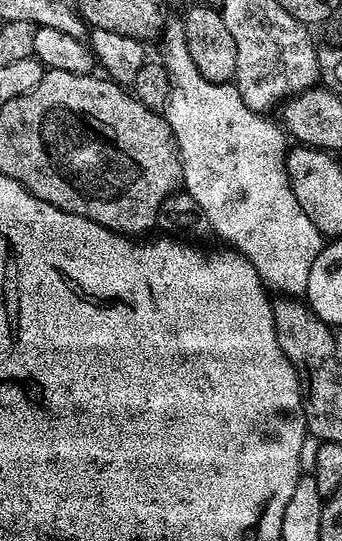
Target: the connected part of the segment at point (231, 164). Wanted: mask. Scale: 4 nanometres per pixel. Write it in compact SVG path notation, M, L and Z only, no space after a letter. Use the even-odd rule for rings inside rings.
M165 19L162 24L162 41L164 40L164 57L162 63L166 74L170 78L170 98L168 99L168 107L166 109L166 119L170 130L176 139L176 149L180 151L180 174L182 177L183 191L189 192L194 198L194 202L198 202L198 206L202 206L202 210L208 219L209 229L213 233L217 232L221 236L225 245L231 246L237 252L241 252L243 256L254 266L254 270L258 270L260 279L265 285L278 288L278 292L287 294L289 297L299 297L307 290L307 279L312 276L312 263L314 258L318 258L321 248L324 247L325 237L320 235L319 230L314 226L314 222L310 222L310 218L306 218L306 214L302 210L302 206L298 206L298 198L294 198L294 190L288 181L288 171L284 168L286 159L286 147L284 148L285 133L282 131L281 125L276 124L272 120L267 120L267 115L250 110L250 106L246 106L246 102L242 98L242 94L237 90L235 83L225 82L219 84L213 80L207 80L200 73L198 66L194 66L194 58L190 58L188 47L186 46L186 30L184 29L183 19L176 20Z

